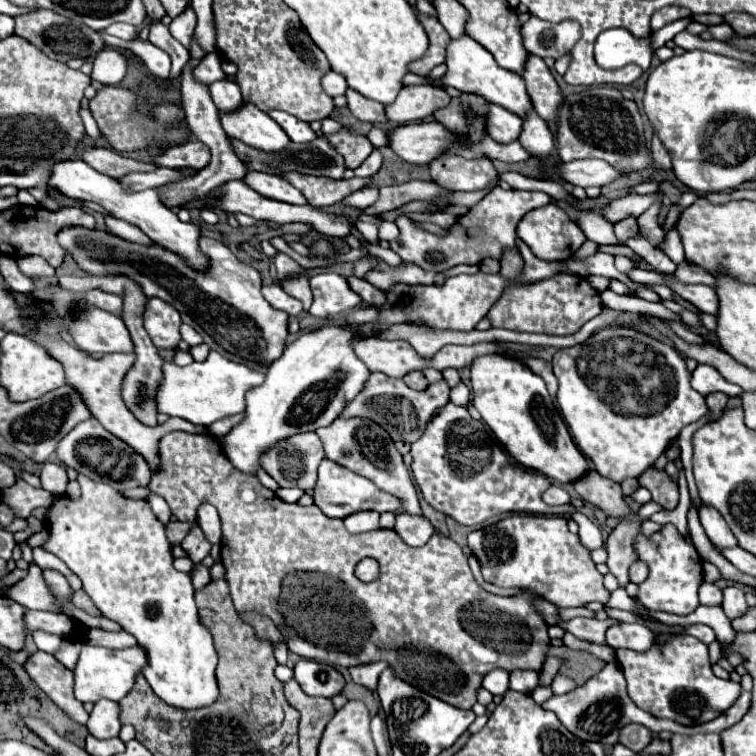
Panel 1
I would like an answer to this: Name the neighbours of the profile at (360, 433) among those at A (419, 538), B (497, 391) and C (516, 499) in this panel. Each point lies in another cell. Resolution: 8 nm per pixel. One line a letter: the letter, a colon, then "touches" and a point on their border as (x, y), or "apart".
A: touches (410, 514)
B: apart
C: touches (412, 477)

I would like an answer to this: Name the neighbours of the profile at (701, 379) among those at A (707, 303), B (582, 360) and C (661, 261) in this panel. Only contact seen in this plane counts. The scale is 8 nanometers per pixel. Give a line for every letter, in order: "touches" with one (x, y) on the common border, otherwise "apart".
A: apart
B: touches (694, 388)
C: apart

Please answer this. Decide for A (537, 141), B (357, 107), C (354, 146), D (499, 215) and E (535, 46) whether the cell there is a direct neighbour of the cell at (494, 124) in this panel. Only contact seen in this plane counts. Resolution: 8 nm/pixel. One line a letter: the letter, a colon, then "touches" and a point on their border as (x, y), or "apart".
A: touches (521, 127)
B: apart
C: apart
D: apart
E: apart

